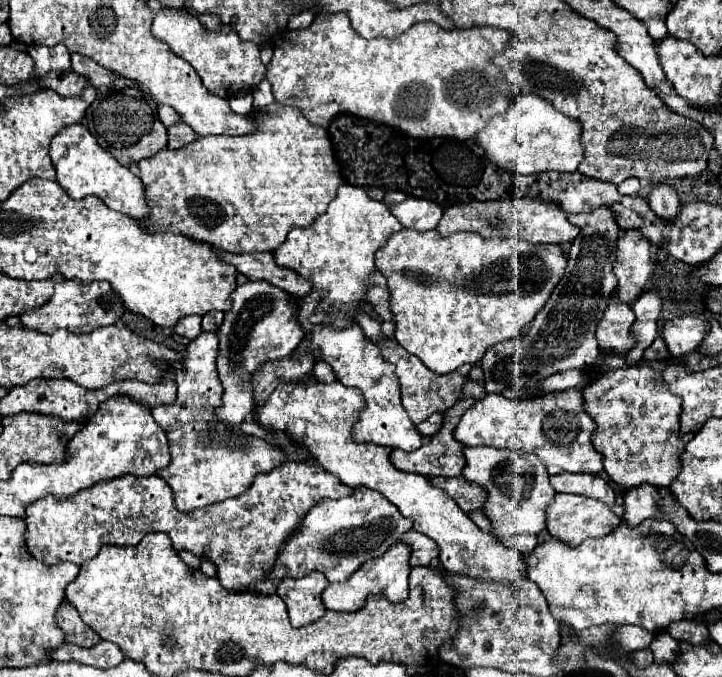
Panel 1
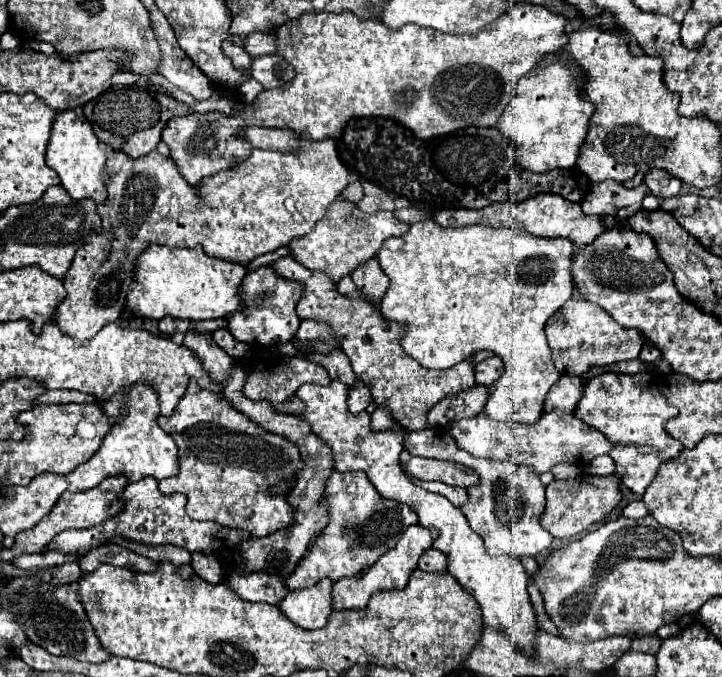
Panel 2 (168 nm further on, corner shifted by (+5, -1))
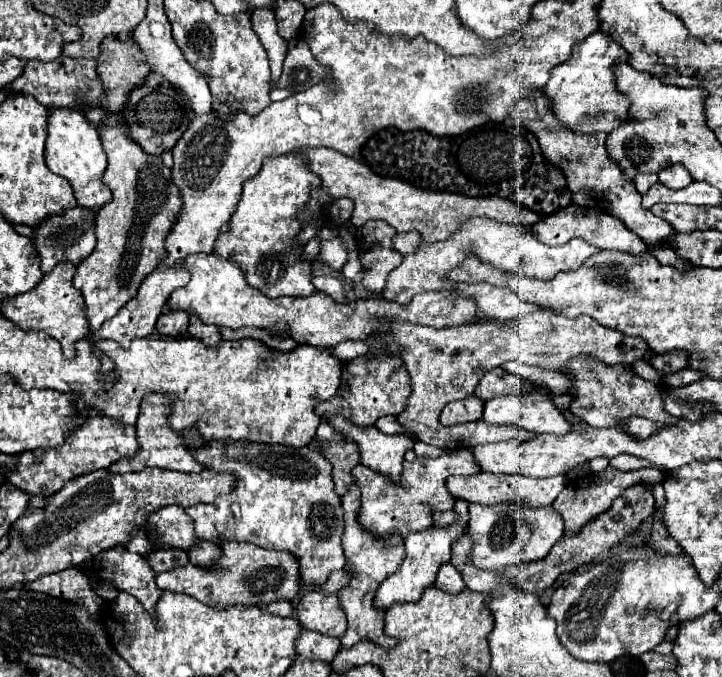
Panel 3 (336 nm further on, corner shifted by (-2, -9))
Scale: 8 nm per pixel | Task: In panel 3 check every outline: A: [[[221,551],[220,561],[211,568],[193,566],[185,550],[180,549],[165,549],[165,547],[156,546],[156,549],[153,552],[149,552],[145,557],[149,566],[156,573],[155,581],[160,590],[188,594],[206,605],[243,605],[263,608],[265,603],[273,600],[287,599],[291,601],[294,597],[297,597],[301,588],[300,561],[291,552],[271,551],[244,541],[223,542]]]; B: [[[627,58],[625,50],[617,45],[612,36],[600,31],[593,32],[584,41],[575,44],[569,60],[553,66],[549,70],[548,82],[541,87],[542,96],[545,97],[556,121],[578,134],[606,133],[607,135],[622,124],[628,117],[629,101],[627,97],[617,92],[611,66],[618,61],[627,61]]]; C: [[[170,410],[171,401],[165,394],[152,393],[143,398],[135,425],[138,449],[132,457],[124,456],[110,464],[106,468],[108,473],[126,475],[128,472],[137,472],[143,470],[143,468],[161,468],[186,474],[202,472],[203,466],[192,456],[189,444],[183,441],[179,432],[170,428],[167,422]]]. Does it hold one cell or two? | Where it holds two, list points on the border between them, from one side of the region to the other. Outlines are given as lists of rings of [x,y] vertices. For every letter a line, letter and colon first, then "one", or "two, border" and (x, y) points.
A: two, border (189, 563), (172, 569), (156, 573)
B: one
C: one

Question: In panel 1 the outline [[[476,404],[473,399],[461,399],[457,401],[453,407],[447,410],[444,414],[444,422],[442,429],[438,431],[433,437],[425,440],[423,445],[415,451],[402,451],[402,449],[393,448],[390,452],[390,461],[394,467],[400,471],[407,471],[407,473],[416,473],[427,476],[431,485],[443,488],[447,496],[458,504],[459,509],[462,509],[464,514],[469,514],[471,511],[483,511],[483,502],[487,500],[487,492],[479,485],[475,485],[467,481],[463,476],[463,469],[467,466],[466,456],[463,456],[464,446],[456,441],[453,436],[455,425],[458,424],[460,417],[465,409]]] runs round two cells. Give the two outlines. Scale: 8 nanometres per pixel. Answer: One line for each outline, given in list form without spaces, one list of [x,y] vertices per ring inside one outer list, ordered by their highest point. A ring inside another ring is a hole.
[[[461,399],[457,401],[453,407],[445,412],[442,429],[433,437],[425,440],[423,445],[415,449],[415,451],[407,452],[402,451],[402,449],[393,448],[393,451],[390,452],[392,465],[400,469],[400,471],[407,471],[407,473],[416,473],[423,476],[456,477],[463,474],[463,469],[467,466],[466,456],[463,456],[464,446],[454,439],[453,432],[464,410],[469,409],[469,406],[474,404],[476,402],[473,399]]]
[[[463,474],[456,477],[427,476],[431,485],[443,488],[447,496],[458,504],[464,514],[471,511],[483,511],[483,502],[487,500],[487,492],[479,485],[467,481]]]

